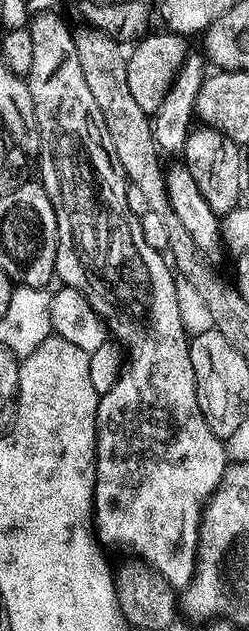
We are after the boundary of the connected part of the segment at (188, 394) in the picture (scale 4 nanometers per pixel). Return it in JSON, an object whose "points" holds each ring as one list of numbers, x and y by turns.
{"points":[[183,323,177,329,164,329,158,324,149,327,146,333,140,333,140,328,133,327,129,333,129,353,127,368,122,372,120,379,112,382,109,390,100,394,97,403,97,478,93,484,93,516,95,518,95,532,98,542,109,545,131,545,137,549,136,553,146,564,159,571,163,579,173,586,174,590,183,591,193,577,197,566,197,536,201,530,201,510,210,494,217,489,227,468,227,445,222,438,211,431,203,411,199,407,197,398,197,384,195,383,195,367,191,367,191,351,189,343,191,337,184,329]]}

